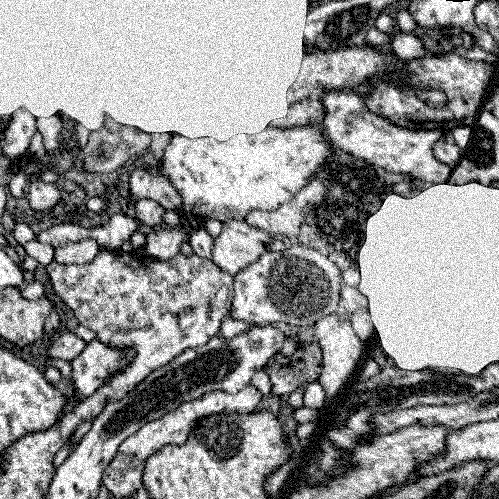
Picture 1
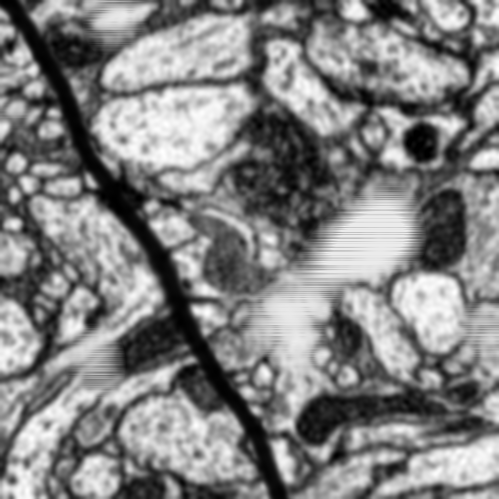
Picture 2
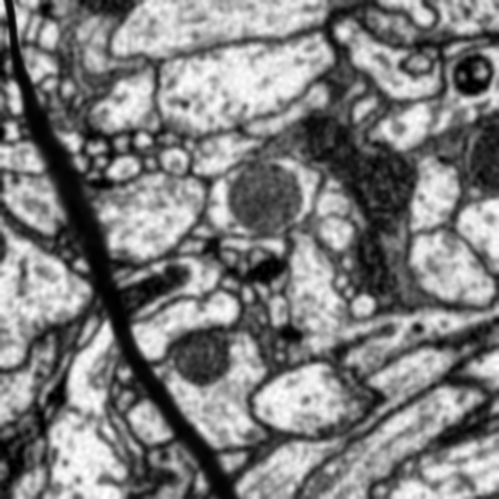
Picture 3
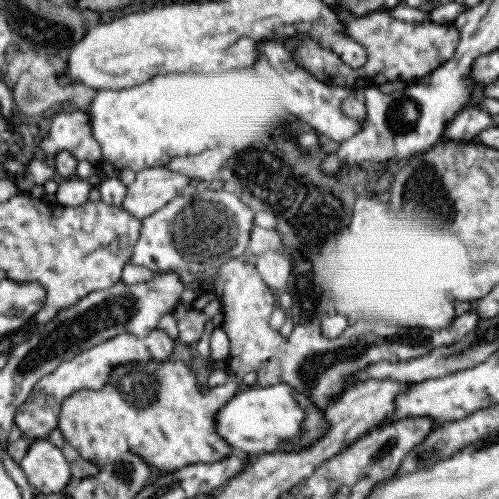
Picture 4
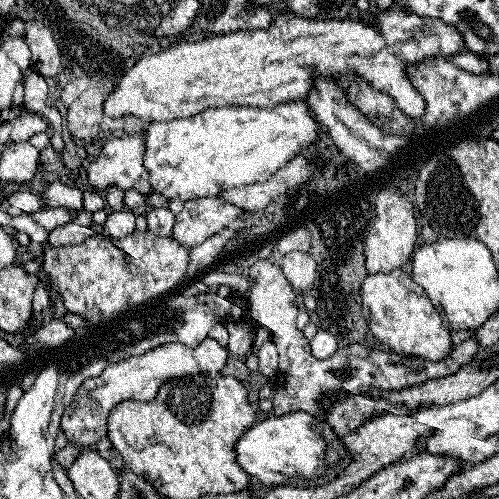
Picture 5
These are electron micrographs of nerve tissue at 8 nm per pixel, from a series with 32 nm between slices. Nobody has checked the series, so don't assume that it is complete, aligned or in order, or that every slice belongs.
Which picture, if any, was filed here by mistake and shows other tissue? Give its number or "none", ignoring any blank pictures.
none

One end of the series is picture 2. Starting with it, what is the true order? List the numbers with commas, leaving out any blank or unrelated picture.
2, 1, 4, 5, 3

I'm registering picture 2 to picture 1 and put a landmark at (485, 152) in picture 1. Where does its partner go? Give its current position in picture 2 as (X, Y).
(429, 150)

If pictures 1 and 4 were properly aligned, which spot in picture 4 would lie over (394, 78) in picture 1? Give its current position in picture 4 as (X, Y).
(318, 29)

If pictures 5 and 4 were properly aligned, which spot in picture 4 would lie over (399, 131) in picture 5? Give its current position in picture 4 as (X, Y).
(344, 83)

